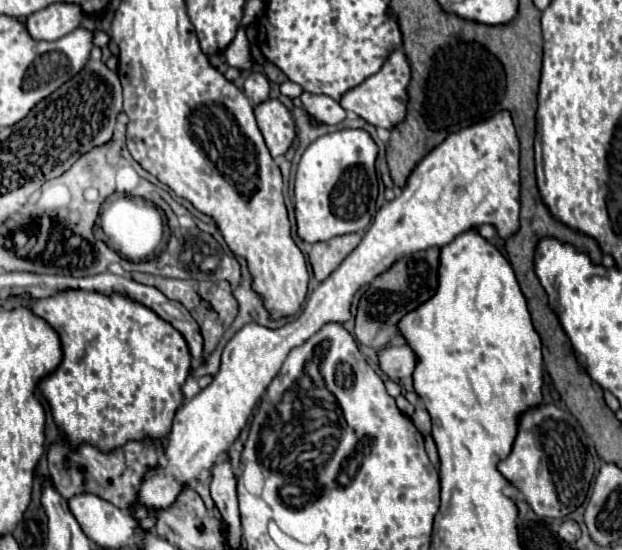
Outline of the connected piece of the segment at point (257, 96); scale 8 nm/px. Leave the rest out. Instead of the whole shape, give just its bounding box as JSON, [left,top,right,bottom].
[244,72,270,106]

